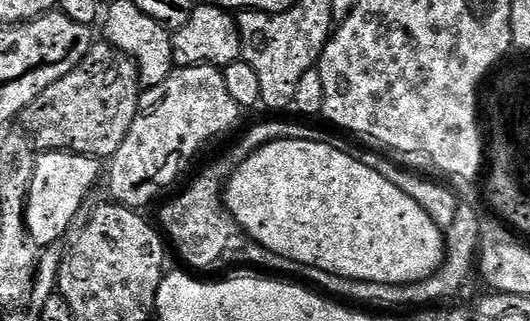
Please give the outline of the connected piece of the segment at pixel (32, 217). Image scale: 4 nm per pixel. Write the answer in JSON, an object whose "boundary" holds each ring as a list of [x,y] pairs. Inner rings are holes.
{"boundary":[[[59,152],[41,153],[28,185],[28,201],[24,203],[27,241],[39,248],[55,247],[56,241],[71,228],[72,221],[79,216],[99,174],[101,177],[102,166],[97,159]]]}

